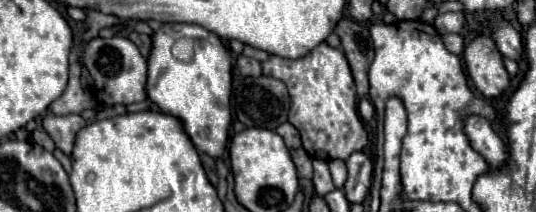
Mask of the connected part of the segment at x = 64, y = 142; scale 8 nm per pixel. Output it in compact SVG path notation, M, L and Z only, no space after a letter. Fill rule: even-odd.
M48 115L44 119L44 129L48 135L54 139L56 147L62 149L64 155L72 155L72 147L76 141L76 133L86 125L86 121L80 115L66 115L66 117L56 117Z

